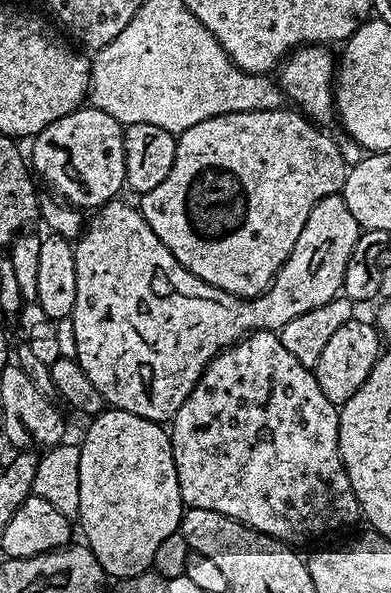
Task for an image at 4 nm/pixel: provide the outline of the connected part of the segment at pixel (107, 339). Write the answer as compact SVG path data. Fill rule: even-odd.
M334 193L321 199L313 207L289 259L279 268L269 288L260 297L246 298L221 291L189 272L169 251L169 247L153 235L142 212L136 206L134 209L126 205L123 199L100 205L92 217L95 218L86 222L73 245L77 299L70 319L76 336L75 360L110 408L129 411L160 423L174 418L181 403L185 403L193 387L197 387L210 362L223 350L248 334L281 330L289 319L297 319L307 311L325 307L325 303L340 296L345 267L361 232L343 196Z

